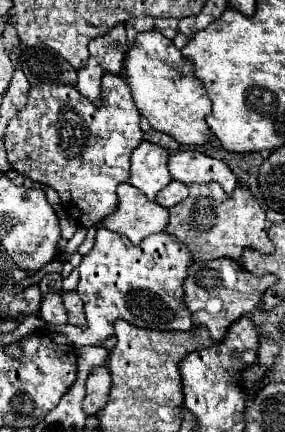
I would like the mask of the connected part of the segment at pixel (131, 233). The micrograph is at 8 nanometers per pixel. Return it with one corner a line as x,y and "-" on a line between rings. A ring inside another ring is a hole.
120,184
118,208
102,222
102,226
124,234
132,244
140,244
146,236
166,230
168,210
156,202
148,202
148,198
144,198
134,186

